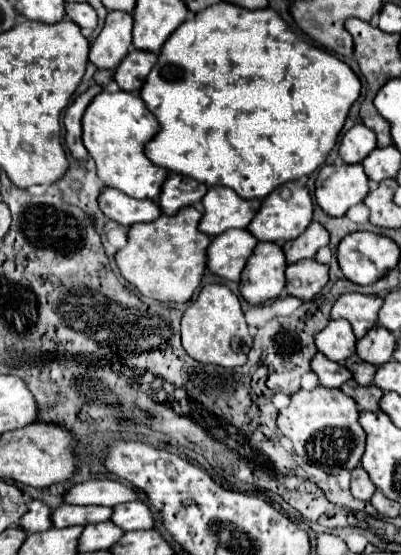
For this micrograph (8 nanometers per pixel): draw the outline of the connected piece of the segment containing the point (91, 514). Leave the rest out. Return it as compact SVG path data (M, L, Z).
M62 504L52 512L52 522L56 528L68 528L74 524L96 524L110 520L112 508L108 506L74 506L74 504Z

